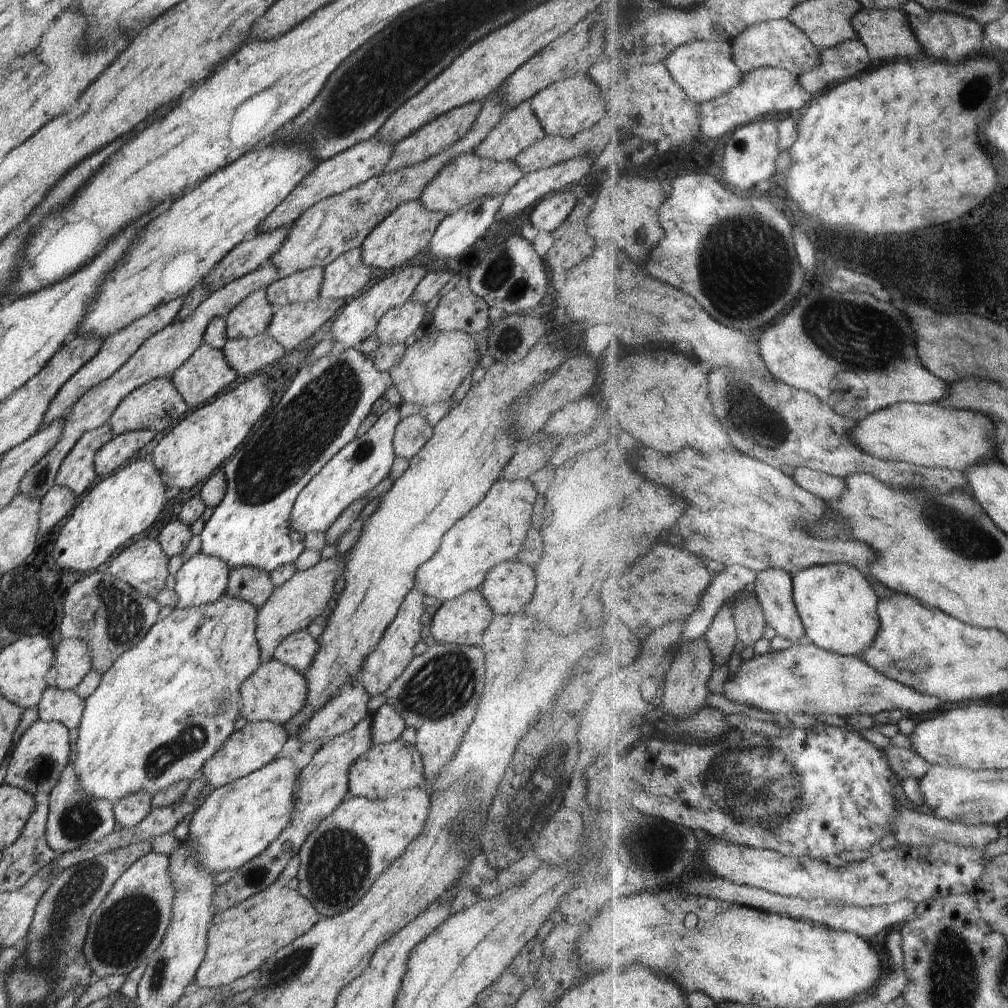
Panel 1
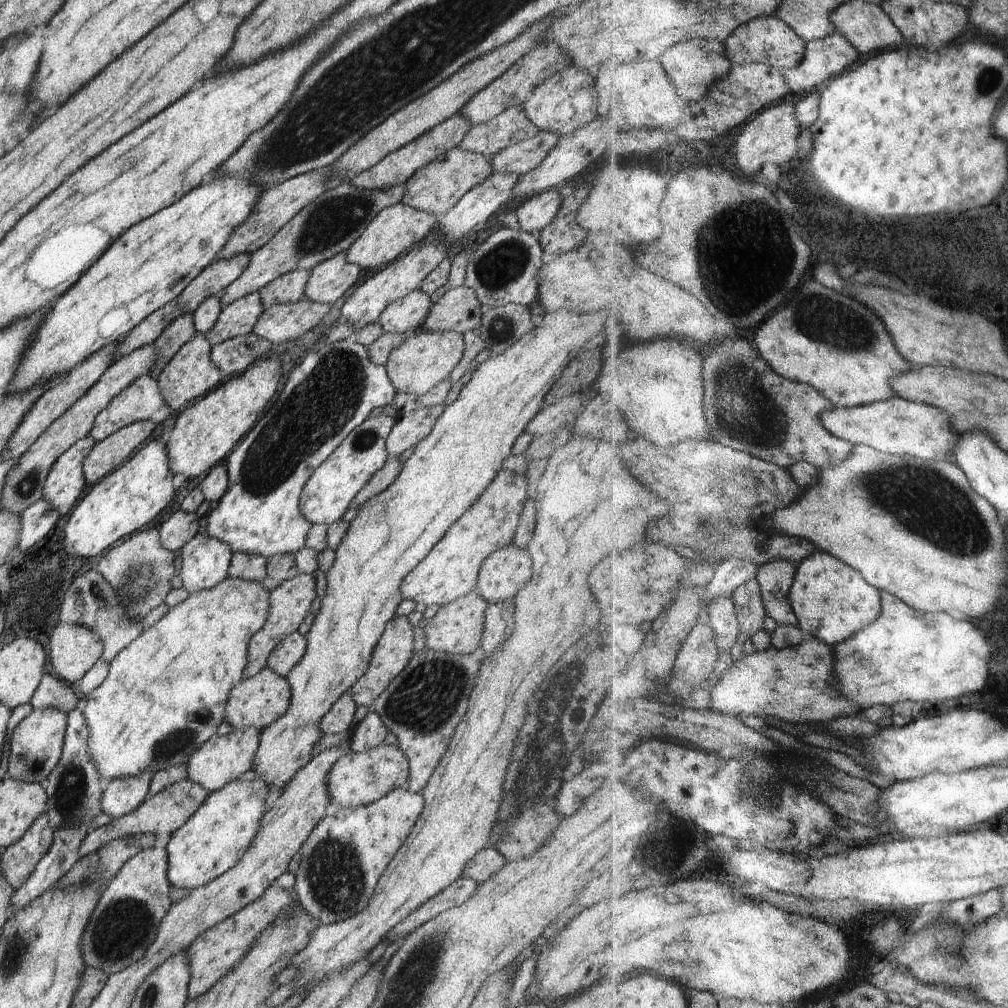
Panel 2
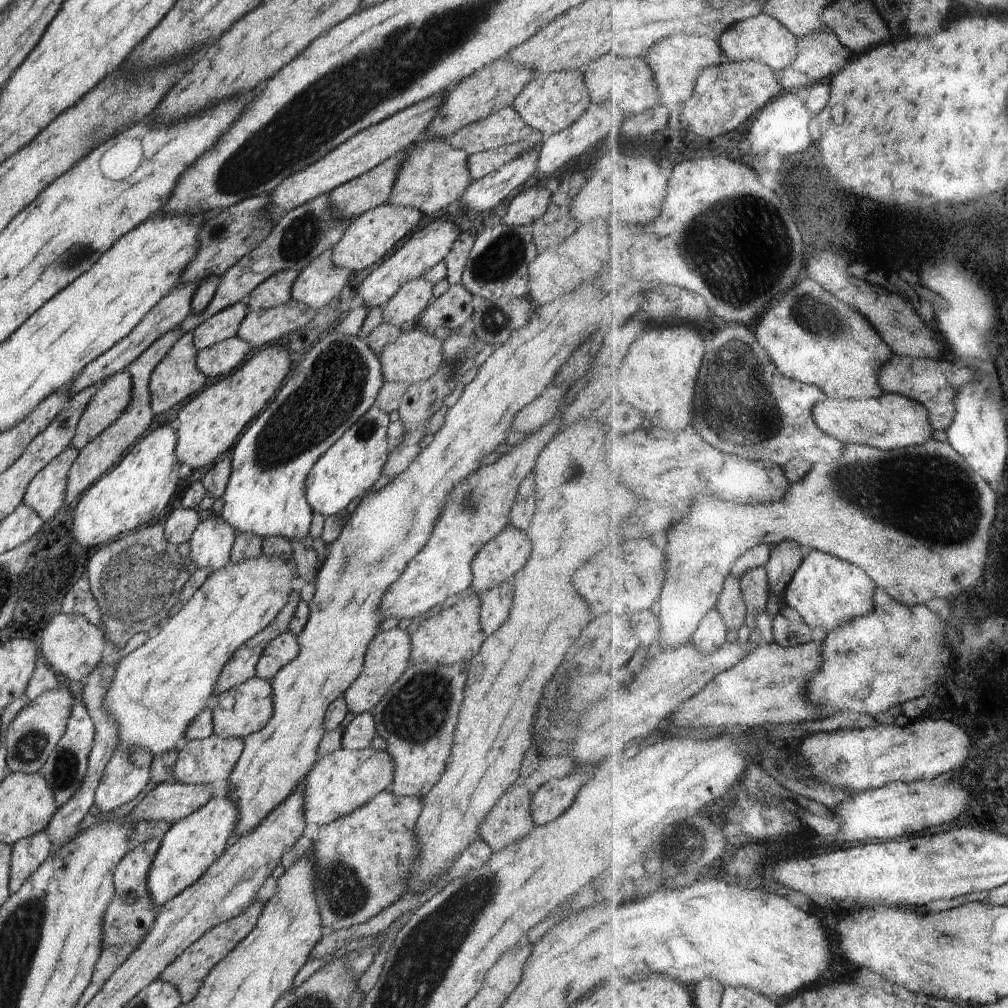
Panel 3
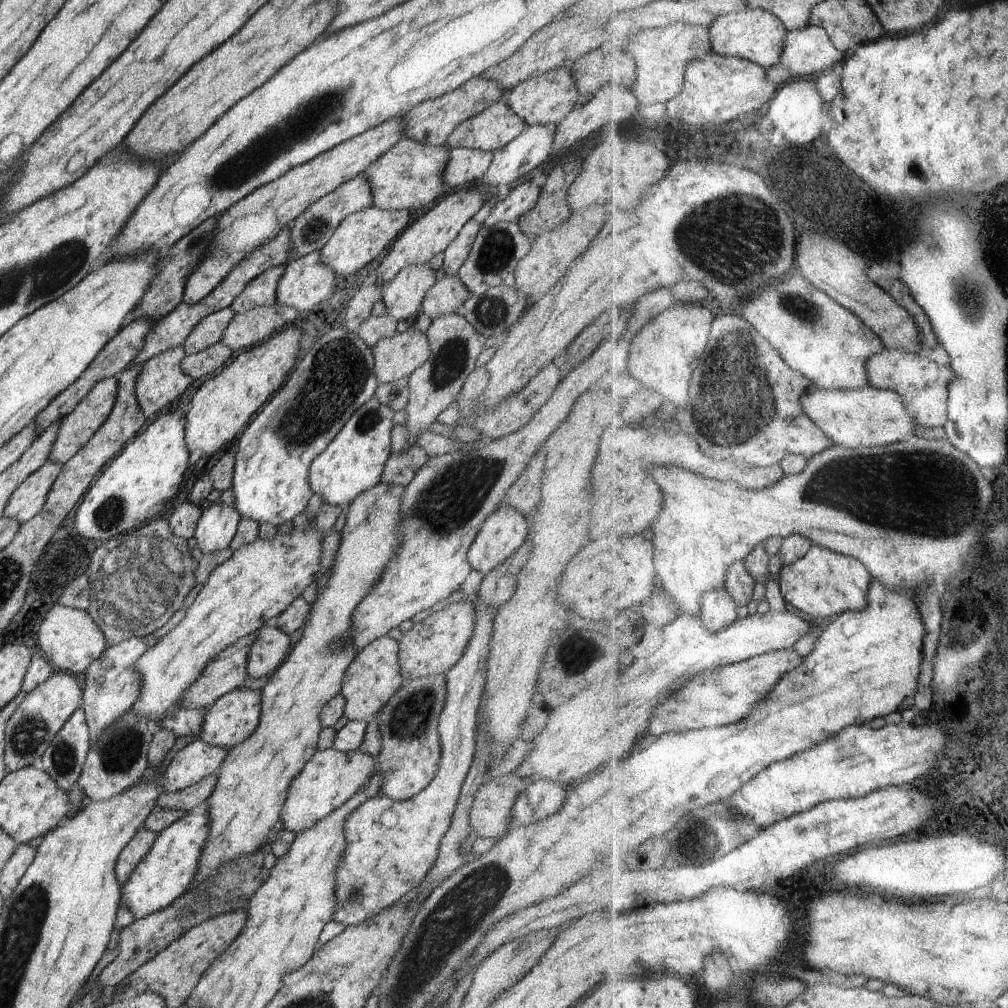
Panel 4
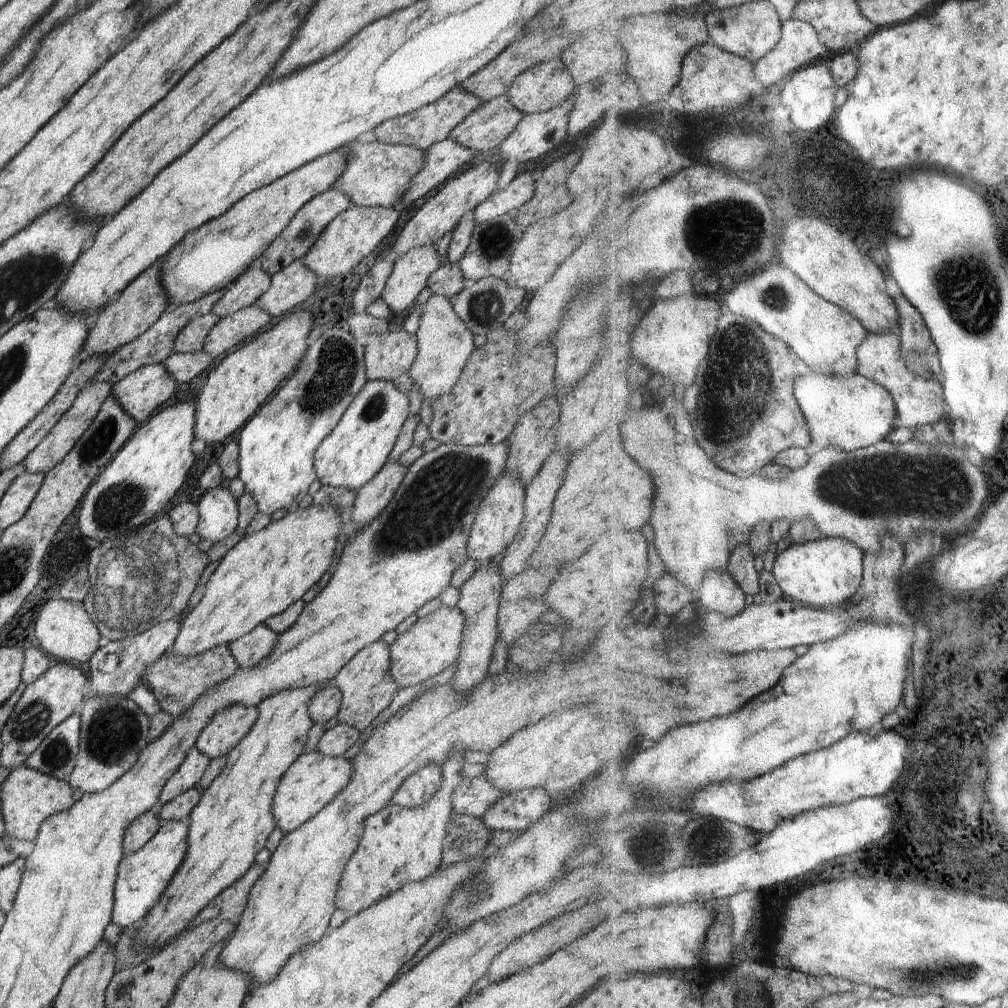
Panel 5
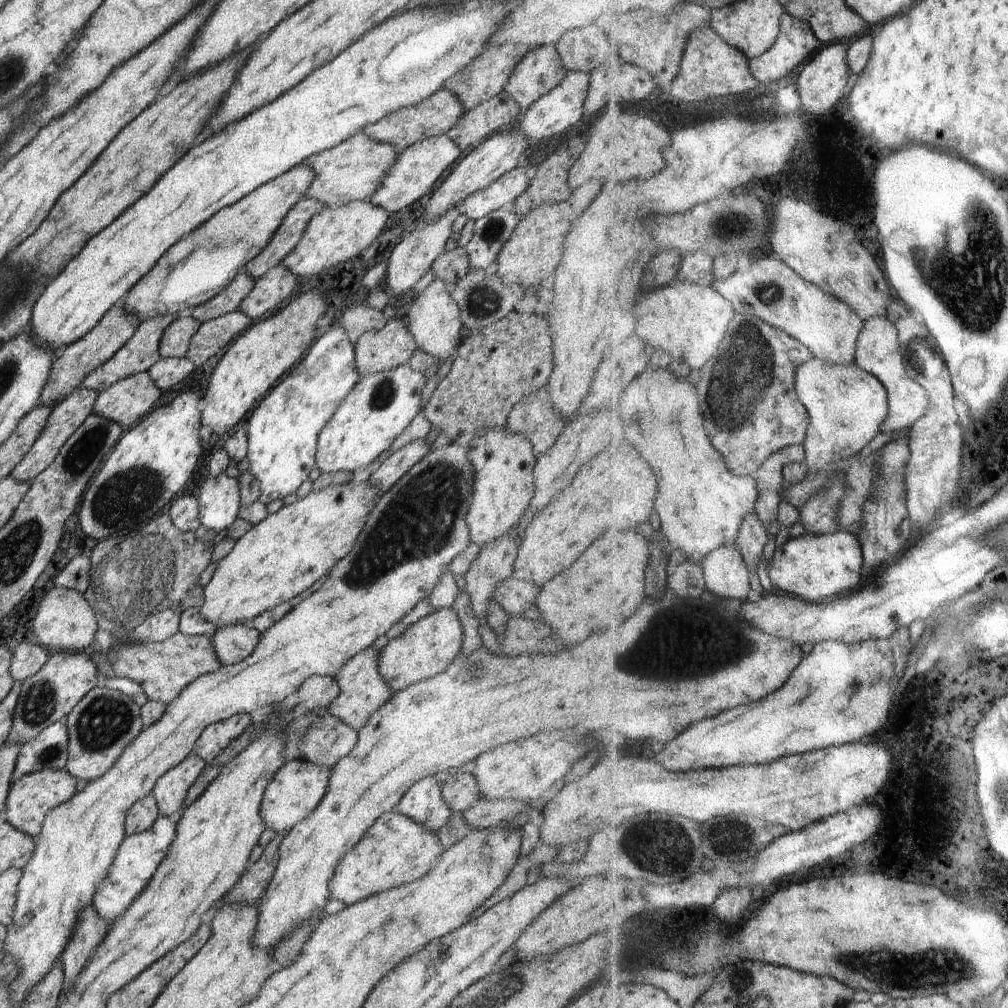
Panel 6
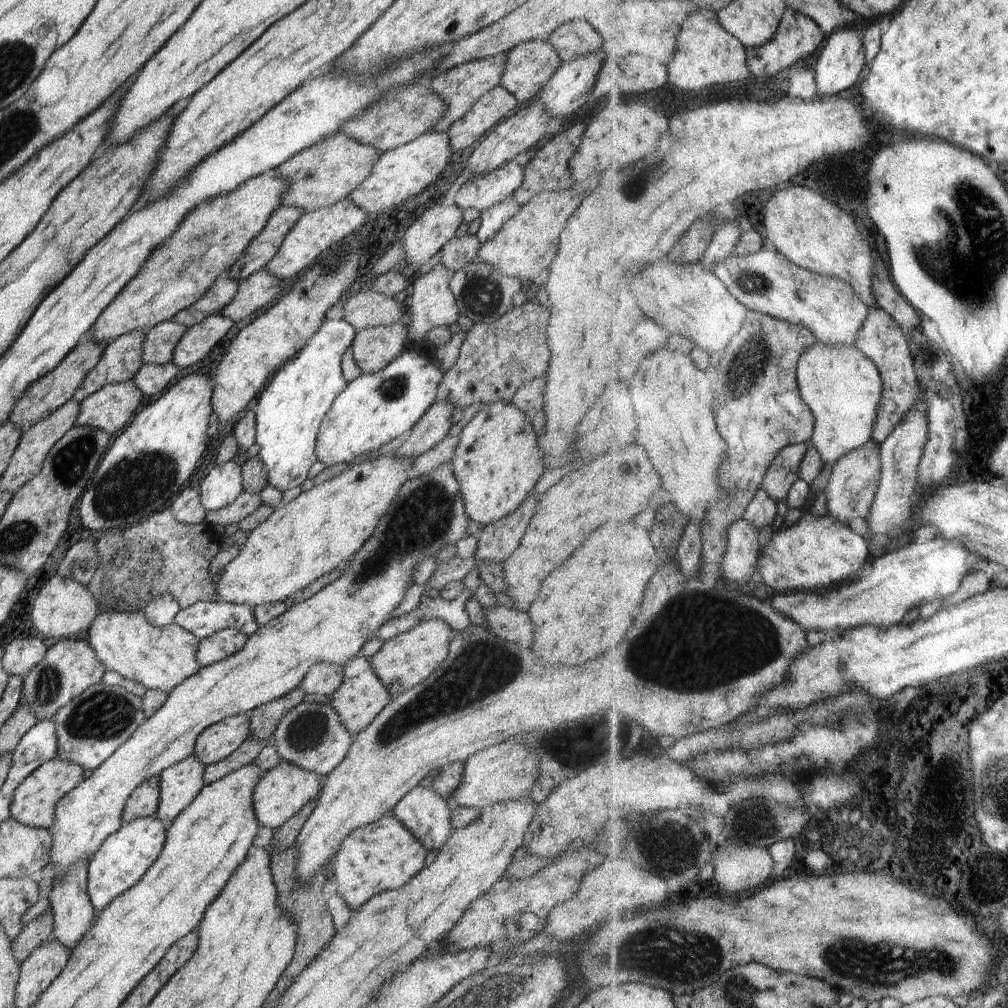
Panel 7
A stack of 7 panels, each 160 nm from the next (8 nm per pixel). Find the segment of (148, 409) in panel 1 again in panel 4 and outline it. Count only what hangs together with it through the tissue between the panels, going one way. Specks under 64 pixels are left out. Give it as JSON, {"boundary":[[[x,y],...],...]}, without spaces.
{"boundary":[[[109,377],[108,379],[100,380],[91,390],[87,396],[74,408],[73,413],[68,414],[62,419],[62,424],[58,428],[58,436],[54,440],[54,446],[50,450],[48,461],[58,462],[64,465],[68,460],[71,460],[88,442],[90,438],[98,432],[98,428],[102,428],[105,424],[116,404],[118,396],[118,378]]]}

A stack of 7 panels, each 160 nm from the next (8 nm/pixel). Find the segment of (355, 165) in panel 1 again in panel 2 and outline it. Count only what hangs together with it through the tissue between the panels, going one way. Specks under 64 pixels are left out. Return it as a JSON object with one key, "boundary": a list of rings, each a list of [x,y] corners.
{"boundary":[[[331,168],[316,169],[264,189],[263,193],[258,195],[257,203],[253,206],[253,211],[250,211],[249,217],[230,233],[229,239],[224,243],[222,250],[214,260],[219,261],[231,259],[238,255],[250,255],[263,247],[280,228],[292,220],[309,202],[316,200],[324,191],[330,190],[340,182],[334,182],[334,178],[336,177],[331,174]]]}

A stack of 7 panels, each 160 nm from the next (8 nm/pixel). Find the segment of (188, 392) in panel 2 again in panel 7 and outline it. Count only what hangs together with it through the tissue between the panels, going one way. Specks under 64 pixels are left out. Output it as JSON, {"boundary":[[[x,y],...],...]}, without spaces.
{"boundary":[[[132,380],[103,386],[79,404],[75,425],[116,434],[129,424],[143,396]]]}

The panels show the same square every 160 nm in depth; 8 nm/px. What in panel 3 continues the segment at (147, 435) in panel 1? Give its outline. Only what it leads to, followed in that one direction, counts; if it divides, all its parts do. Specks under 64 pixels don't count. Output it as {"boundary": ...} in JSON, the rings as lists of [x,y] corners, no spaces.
{"boundary":[[[179,328],[167,332],[158,340],[154,341],[130,366],[126,371],[129,372],[132,379],[131,399],[125,411],[112,423],[104,432],[96,435],[84,448],[79,450],[77,459],[74,460],[67,476],[67,485],[65,490],[65,505],[72,504],[78,500],[82,492],[86,492],[90,485],[93,485],[105,472],[108,472],[125,455],[129,448],[144,436],[148,426],[152,424],[155,414],[150,406],[150,392],[148,392],[148,383],[156,365],[168,354],[173,344],[182,336]]]}

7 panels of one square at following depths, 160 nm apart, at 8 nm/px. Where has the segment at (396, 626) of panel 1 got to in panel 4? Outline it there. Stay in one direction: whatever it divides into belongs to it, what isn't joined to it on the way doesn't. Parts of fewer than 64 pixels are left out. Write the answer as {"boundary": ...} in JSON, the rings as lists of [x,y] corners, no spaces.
{"boundary":[[[385,635],[375,638],[357,652],[340,688],[340,695],[345,699],[344,716],[349,721],[369,721],[375,718],[386,702],[404,685],[398,660],[399,650],[399,642]]]}

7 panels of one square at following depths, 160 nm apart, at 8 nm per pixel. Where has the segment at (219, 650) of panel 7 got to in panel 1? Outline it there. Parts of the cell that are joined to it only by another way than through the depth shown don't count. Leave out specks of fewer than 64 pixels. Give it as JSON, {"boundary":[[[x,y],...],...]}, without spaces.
{"boundary":[[[305,629],[290,634],[274,650],[272,656],[275,660],[292,666],[296,672],[304,673],[306,668],[310,668],[310,664],[314,662],[314,656],[318,650],[320,650],[318,640],[314,639]]]}

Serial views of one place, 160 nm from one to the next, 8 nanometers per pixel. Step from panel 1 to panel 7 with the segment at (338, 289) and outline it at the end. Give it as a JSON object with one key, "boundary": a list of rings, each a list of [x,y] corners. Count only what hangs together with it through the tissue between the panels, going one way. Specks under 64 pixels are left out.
{"boundary":[[[264,269],[252,273],[246,280],[239,281],[236,296],[224,308],[220,314],[233,320],[242,320],[248,314],[266,306],[276,298],[280,291],[279,280]]]}

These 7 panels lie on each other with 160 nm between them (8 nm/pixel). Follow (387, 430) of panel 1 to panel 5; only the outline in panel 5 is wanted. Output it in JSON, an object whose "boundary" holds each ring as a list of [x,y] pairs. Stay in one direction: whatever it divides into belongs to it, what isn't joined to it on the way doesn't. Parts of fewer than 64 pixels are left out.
{"boundary":[[[367,380],[334,430],[314,453],[313,465],[321,484],[356,491],[376,476],[387,462],[388,454],[410,414],[409,406],[407,394],[400,392],[393,382]]]}

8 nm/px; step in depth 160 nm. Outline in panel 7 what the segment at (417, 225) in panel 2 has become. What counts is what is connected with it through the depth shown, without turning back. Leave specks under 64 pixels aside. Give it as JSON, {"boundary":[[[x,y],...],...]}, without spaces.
{"boundary":[[[344,198],[332,206],[315,211],[303,211],[297,223],[289,230],[278,247],[276,255],[270,259],[262,269],[268,271],[279,281],[299,275],[304,268],[312,266],[317,256],[326,249],[333,248],[352,232],[356,232],[366,220],[367,212],[364,212],[352,199]]]}

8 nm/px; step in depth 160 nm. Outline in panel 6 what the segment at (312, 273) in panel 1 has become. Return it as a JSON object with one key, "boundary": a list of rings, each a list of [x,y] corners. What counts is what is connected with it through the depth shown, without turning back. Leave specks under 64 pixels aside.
{"boundary":[[[242,267],[230,281],[230,284],[225,289],[222,289],[222,292],[219,292],[214,298],[192,307],[187,311],[187,315],[199,320],[201,323],[205,323],[210,319],[236,311],[242,299],[245,299],[253,289],[254,283],[255,280]]]}

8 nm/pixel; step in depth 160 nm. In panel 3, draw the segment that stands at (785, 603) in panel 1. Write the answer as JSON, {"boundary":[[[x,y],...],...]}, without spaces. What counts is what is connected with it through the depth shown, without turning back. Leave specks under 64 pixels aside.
{"boundary":[[[785,541],[774,547],[767,564],[772,591],[780,592],[784,596],[791,580],[802,568],[808,550],[799,542]]]}

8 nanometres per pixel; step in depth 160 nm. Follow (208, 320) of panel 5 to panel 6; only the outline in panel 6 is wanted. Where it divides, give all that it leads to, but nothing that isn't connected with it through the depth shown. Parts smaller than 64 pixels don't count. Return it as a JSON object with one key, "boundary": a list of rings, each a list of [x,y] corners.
{"boundary":[[[184,315],[173,320],[166,328],[164,334],[161,334],[159,342],[159,353],[161,357],[182,358],[188,350],[190,339],[198,330],[202,323],[193,319],[189,315]]]}

